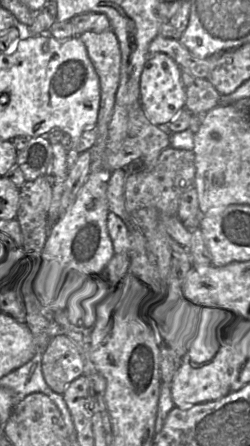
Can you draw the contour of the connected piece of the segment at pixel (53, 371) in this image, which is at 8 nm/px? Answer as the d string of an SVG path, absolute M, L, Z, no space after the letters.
M57 334L50 340L42 354L42 372L48 386L56 393L63 394L67 386L83 374L84 358L77 345L65 334Z

